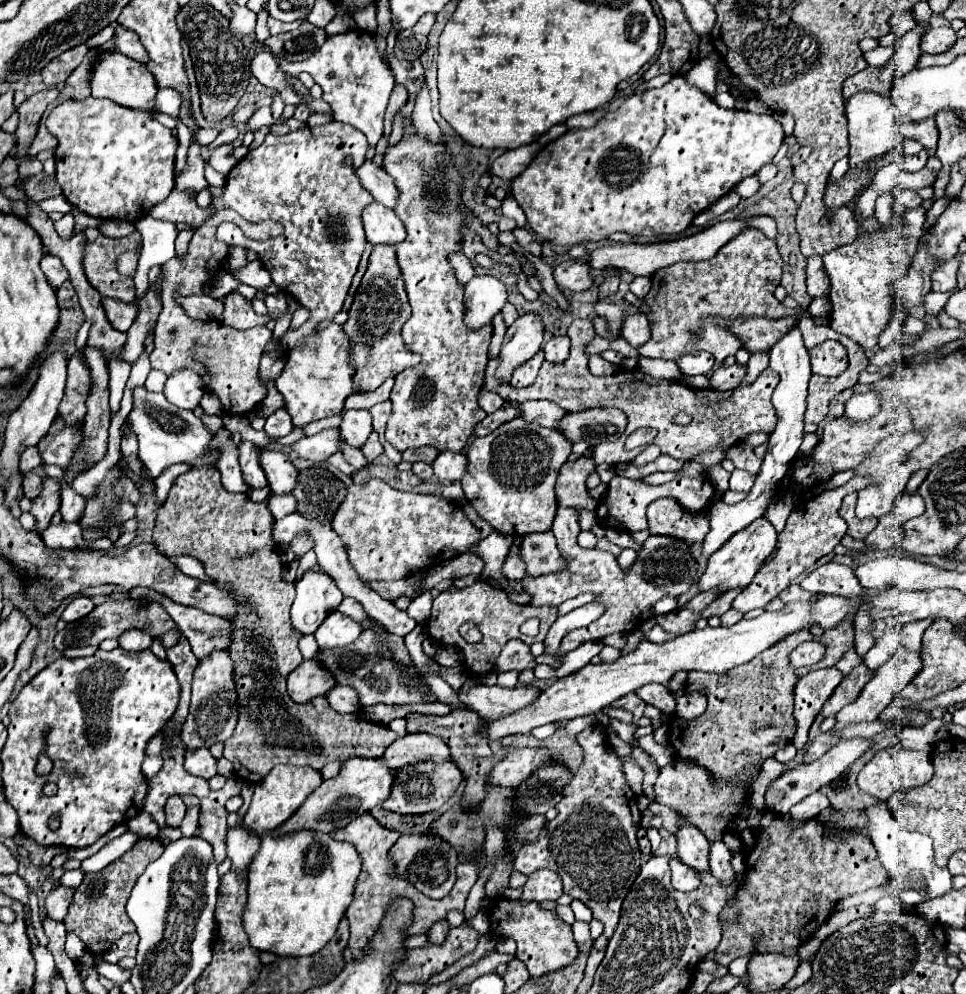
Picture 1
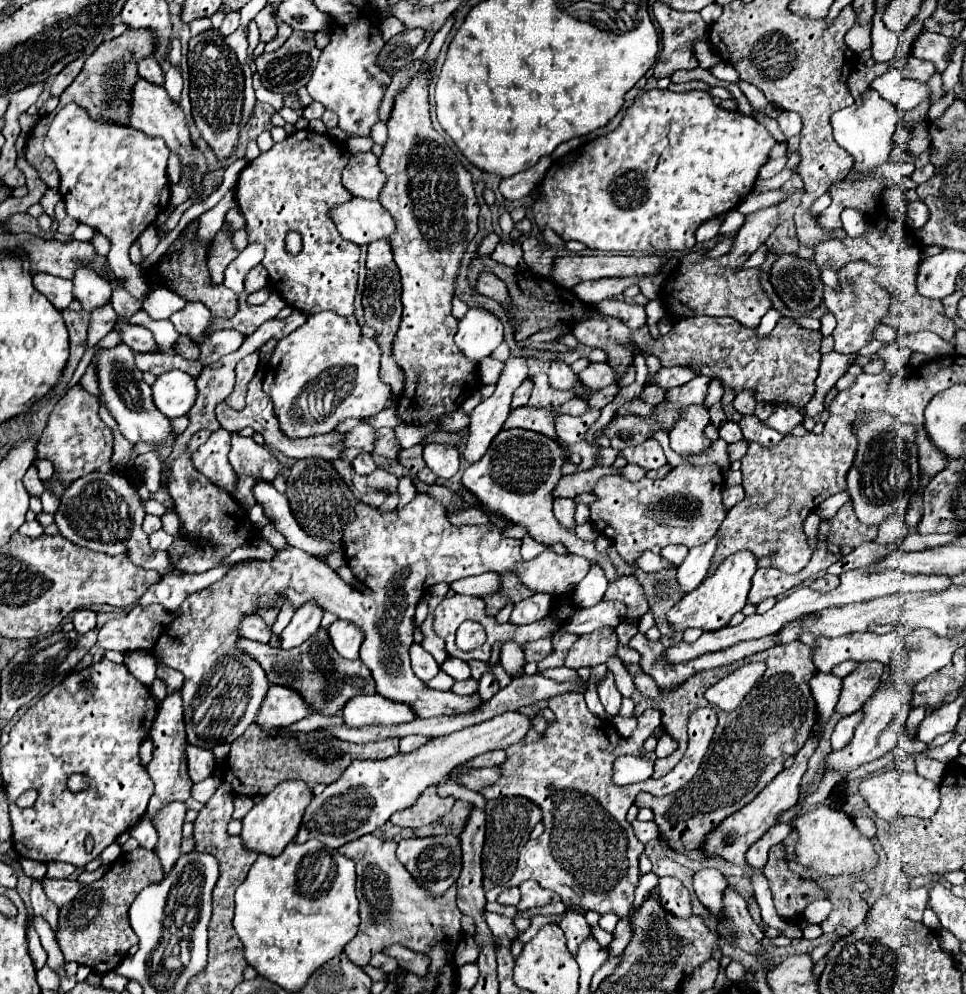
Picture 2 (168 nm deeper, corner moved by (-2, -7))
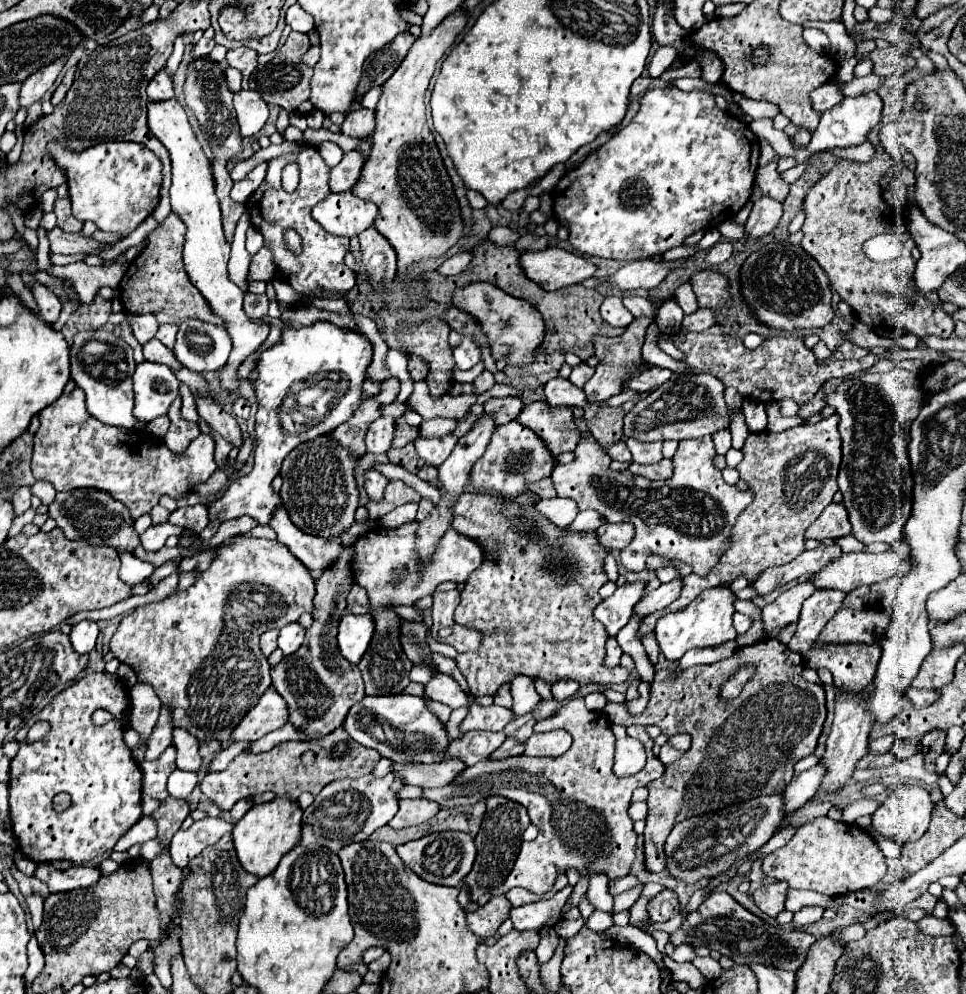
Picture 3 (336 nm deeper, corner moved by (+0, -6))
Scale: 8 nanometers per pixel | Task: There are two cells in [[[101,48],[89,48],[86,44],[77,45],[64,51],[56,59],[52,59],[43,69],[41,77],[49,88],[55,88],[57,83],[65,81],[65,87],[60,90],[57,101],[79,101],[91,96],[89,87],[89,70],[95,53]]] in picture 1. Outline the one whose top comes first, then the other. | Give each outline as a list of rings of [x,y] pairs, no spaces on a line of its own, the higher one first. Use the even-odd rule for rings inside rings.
[[[81,44],[64,51],[56,59],[52,59],[41,69],[40,74],[43,77],[43,83],[48,85],[49,88],[55,88],[57,83],[65,81],[77,67],[80,67],[81,62],[84,62],[88,51],[89,46]]]
[[[89,48],[84,62],[81,62],[80,67],[77,67],[71,75],[65,80],[65,87],[60,90],[57,101],[75,100],[79,101],[91,96],[89,87],[89,70],[91,61],[95,58],[95,53],[100,52],[101,48]]]

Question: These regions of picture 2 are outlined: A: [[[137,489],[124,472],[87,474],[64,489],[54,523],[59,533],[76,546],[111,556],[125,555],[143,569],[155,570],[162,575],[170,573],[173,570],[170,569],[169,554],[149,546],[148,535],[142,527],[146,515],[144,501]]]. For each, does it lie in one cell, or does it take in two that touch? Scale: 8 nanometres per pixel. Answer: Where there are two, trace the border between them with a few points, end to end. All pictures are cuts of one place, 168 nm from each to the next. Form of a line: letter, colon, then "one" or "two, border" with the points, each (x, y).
A: one

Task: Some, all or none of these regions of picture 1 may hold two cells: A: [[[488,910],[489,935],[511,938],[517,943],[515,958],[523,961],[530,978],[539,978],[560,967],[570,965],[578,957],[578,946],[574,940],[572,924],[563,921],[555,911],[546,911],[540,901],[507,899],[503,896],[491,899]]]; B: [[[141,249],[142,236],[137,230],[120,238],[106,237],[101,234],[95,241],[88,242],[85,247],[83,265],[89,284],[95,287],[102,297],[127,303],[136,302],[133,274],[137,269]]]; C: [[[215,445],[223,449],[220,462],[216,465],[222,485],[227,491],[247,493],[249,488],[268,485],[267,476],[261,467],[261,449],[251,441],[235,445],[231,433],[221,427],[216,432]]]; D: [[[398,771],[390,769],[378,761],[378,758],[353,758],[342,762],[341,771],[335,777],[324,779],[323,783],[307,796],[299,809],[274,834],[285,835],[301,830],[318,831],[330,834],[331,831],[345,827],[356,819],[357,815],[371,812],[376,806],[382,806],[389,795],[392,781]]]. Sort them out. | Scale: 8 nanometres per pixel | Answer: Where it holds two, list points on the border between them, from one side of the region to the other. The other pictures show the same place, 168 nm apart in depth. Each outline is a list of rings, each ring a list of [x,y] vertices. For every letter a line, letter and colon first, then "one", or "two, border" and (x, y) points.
A: one
B: two, border (139, 254), (135, 251), (126, 251), (117, 260), (117, 268), (124, 275), (132, 277)
C: two, border (238, 446), (237, 460), (242, 479), (250, 487)
D: one

